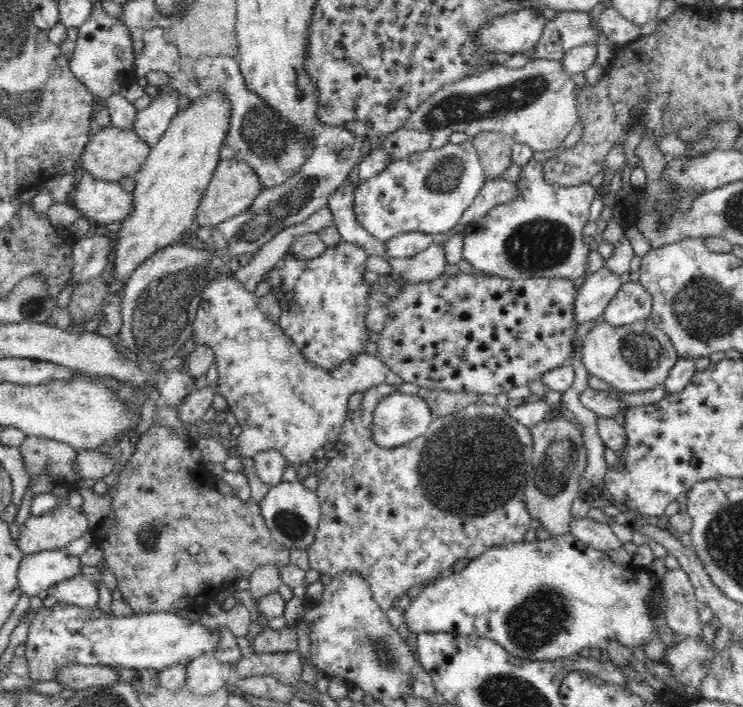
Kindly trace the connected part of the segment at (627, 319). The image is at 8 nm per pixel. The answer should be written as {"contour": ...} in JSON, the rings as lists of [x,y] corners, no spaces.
{"contour":[[[639,281],[624,283],[605,308],[602,319],[612,327],[623,327],[648,319],[653,309],[652,295]]]}

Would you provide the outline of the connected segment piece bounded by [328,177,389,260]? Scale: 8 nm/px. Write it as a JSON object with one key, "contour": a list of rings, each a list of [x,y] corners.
{"contour":[[[350,177],[331,194],[328,207],[334,216],[334,226],[339,230],[343,241],[359,244],[369,256],[388,260],[384,241],[373,237],[356,218],[355,189],[355,178]]]}

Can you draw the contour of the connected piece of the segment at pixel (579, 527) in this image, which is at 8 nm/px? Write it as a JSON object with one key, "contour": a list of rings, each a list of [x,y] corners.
{"contour":[[[588,516],[574,519],[571,522],[571,533],[581,542],[604,553],[618,550],[624,546],[624,542],[618,540],[610,525],[598,522]]]}

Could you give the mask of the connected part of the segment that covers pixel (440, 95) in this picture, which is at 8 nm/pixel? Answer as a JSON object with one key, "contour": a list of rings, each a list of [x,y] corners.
{"contour":[[[529,59],[522,68],[508,69],[503,65],[477,75],[469,75],[464,79],[444,84],[428,100],[425,100],[416,112],[412,112],[401,128],[410,131],[429,132],[433,134],[432,148],[442,148],[454,132],[464,132],[471,143],[475,136],[483,132],[500,132],[512,137],[515,142],[531,146],[536,152],[546,152],[552,148],[561,148],[562,142],[570,134],[570,130],[579,122],[577,104],[577,84],[568,73],[567,66],[560,60]]]}

